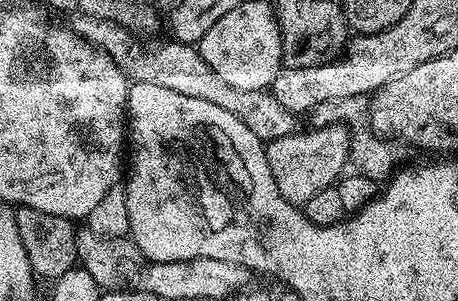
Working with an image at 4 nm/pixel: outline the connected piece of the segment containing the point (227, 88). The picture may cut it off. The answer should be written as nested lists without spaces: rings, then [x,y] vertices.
[[[78,16],[73,22],[73,33],[112,56],[114,63],[126,73],[131,83],[157,84],[159,88],[172,88],[172,92],[180,92],[180,96],[208,100],[208,104],[216,104],[232,112],[232,116],[241,120],[263,144],[280,140],[280,136],[288,136],[299,129],[299,119],[288,108],[284,108],[284,104],[280,104],[269,89],[232,88],[232,84],[225,83],[220,76],[216,76],[216,72],[212,72],[212,68],[208,68],[208,64],[204,64],[194,46],[185,46],[173,40],[166,40],[163,46],[142,46],[137,33],[131,32],[125,25],[117,26],[110,18]]]

